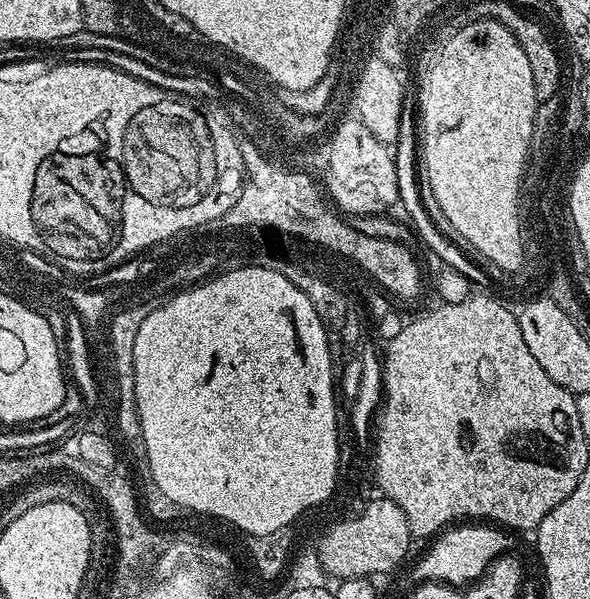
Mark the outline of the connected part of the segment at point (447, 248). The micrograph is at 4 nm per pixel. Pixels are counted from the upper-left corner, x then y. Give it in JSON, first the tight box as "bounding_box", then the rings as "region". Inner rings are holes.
{"bounding_box":[394,96,490,291],"region":[[[405,96],[404,106],[402,107],[402,115],[398,119],[398,139],[394,146],[394,156],[396,158],[396,174],[398,175],[398,187],[400,188],[399,208],[404,208],[406,216],[412,220],[412,225],[416,228],[418,236],[424,240],[424,245],[449,269],[458,271],[458,275],[462,275],[472,285],[473,290],[484,291],[487,285],[490,285],[490,278],[484,273],[479,264],[470,256],[467,257],[461,246],[447,232],[436,226],[434,218],[428,214],[428,209],[424,206],[424,197],[420,194],[420,185],[422,189],[422,177],[418,172],[418,101],[415,96]]]}

